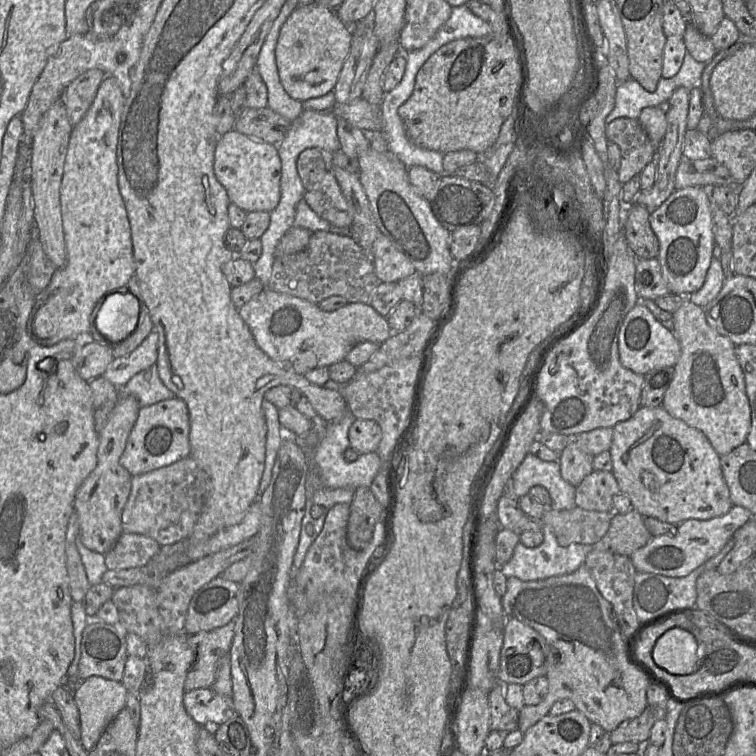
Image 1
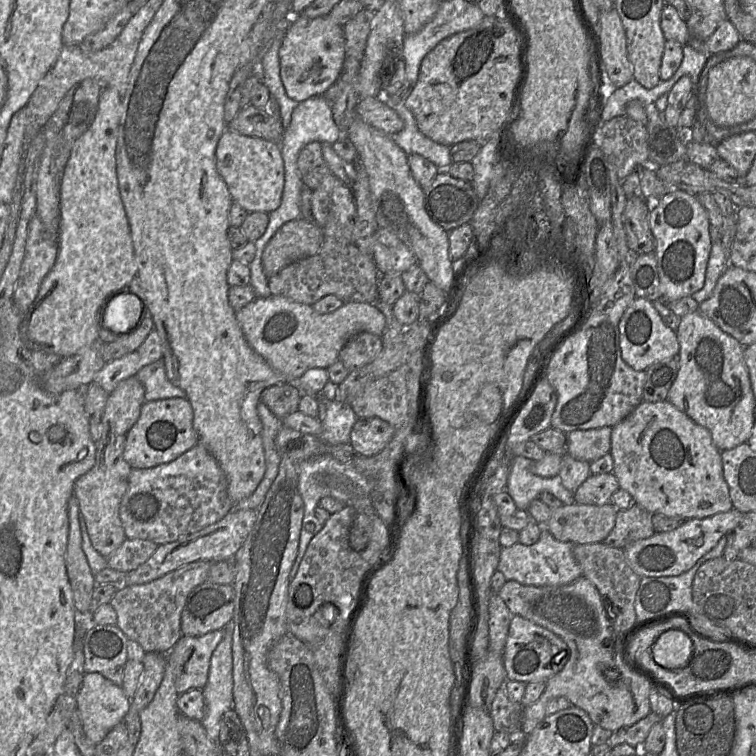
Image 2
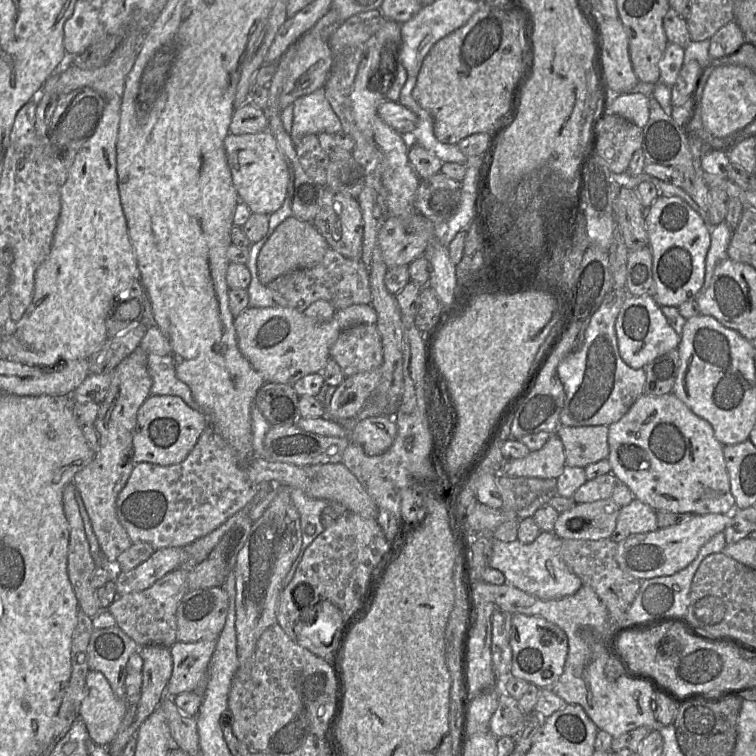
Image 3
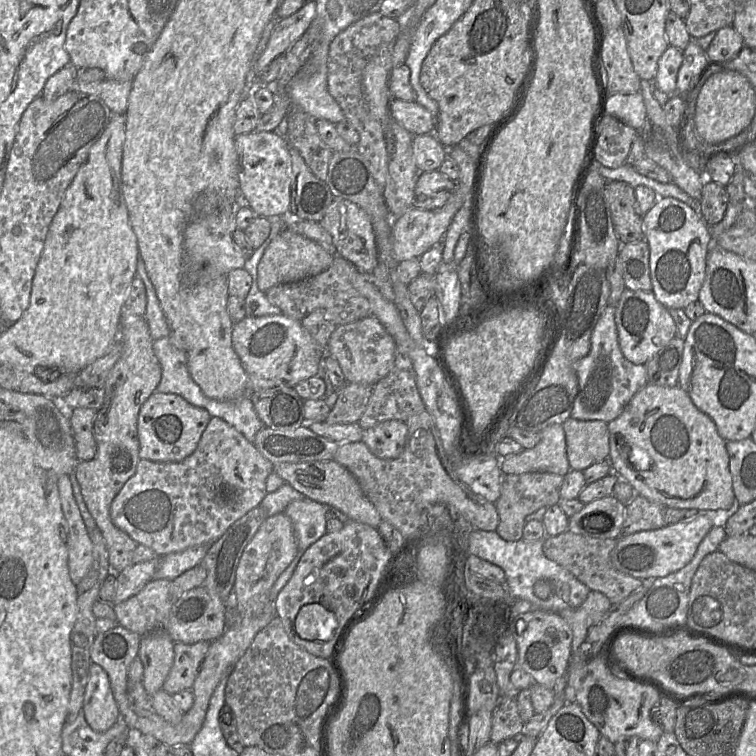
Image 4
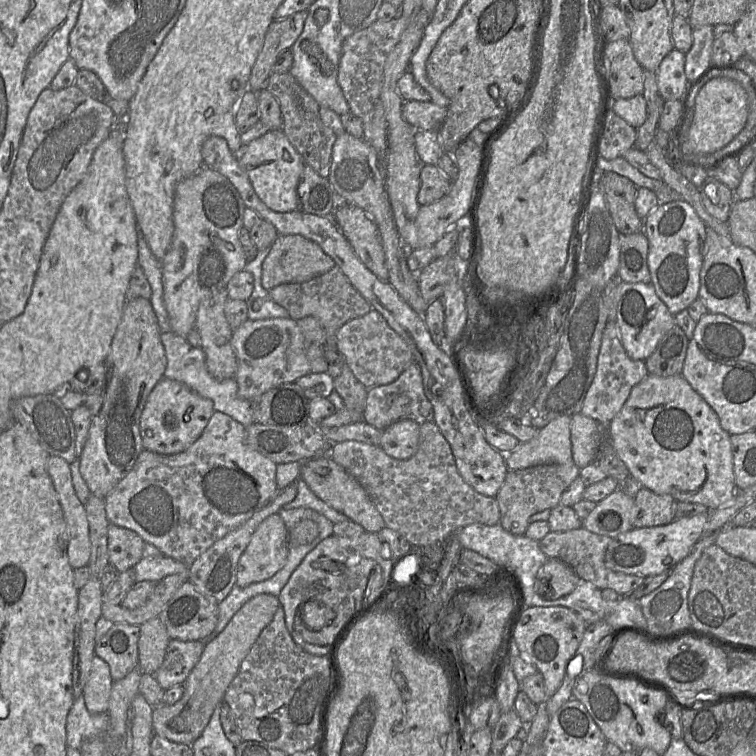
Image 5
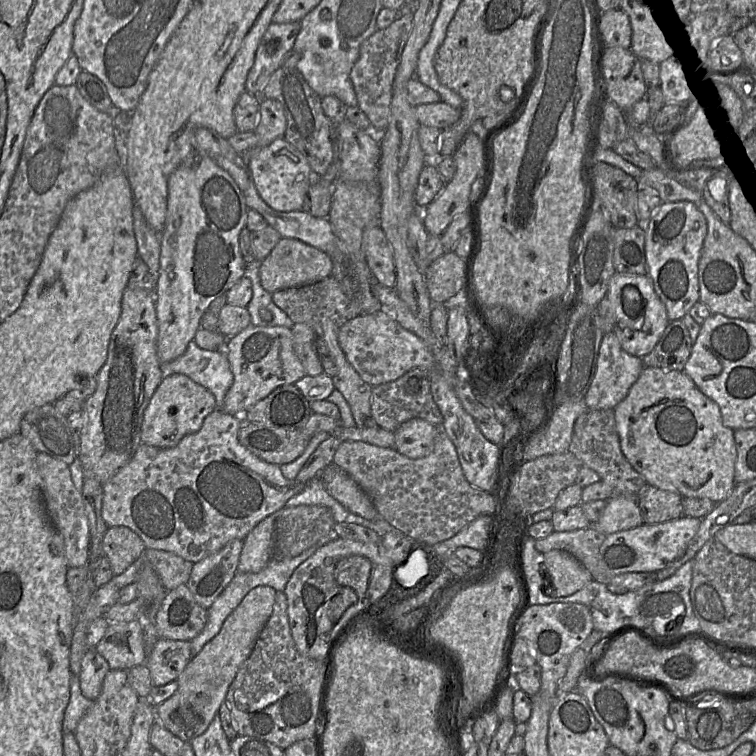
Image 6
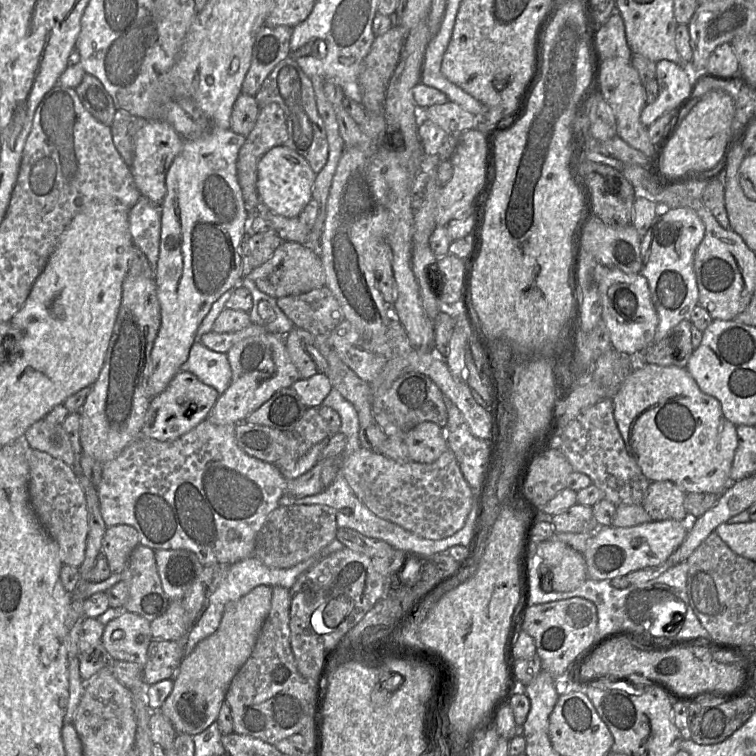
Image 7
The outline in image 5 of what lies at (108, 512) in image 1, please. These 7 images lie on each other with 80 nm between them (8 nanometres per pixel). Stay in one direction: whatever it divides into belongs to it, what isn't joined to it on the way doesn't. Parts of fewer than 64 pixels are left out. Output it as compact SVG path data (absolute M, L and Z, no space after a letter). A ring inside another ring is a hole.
M142 297L127 300L106 359L101 400L90 407L90 429L79 458L81 476L92 494L105 498L132 470L144 449L140 433L141 413L150 393L164 377L166 365L165 350L151 301ZM109 524L107 548L109 563L122 573L132 569L143 557L143 539L134 531Z

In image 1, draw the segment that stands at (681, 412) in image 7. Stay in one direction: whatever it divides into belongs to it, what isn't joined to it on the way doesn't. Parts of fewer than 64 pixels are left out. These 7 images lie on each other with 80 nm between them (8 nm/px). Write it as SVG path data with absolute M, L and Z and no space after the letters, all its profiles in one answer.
M662 406L656 408L640 407L630 419L617 423L613 427L613 438L609 451L612 458L611 472L613 473L620 489L620 492L613 497L614 512L617 514L626 514L631 509L634 509L644 518L652 517L662 522L679 525L689 519L709 520L724 516L733 506L730 499L729 489L721 469L721 456L717 454L707 437L700 430L688 426L680 419L674 418Z

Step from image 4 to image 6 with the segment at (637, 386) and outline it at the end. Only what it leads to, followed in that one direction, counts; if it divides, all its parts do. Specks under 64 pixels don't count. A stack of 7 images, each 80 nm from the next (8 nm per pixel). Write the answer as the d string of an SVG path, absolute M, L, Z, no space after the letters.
M613 331L605 334L599 349L596 373L584 397L588 410L614 409L625 399L643 369L642 359L625 352Z

